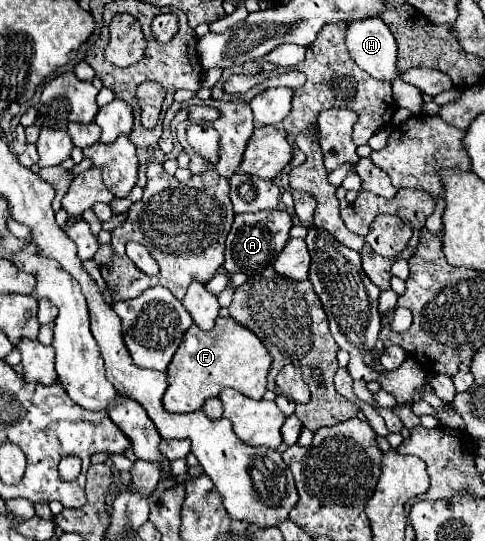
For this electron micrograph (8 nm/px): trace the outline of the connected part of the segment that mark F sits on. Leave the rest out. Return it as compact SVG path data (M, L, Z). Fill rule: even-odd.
M217 317L211 331L191 325L169 363L169 387L163 397L163 407L171 413L191 413L201 409L203 401L209 397L219 397L219 393L227 387L237 389L251 399L261 399L267 389L271 363L271 355L267 353L263 341L245 325L239 325L233 317Z

